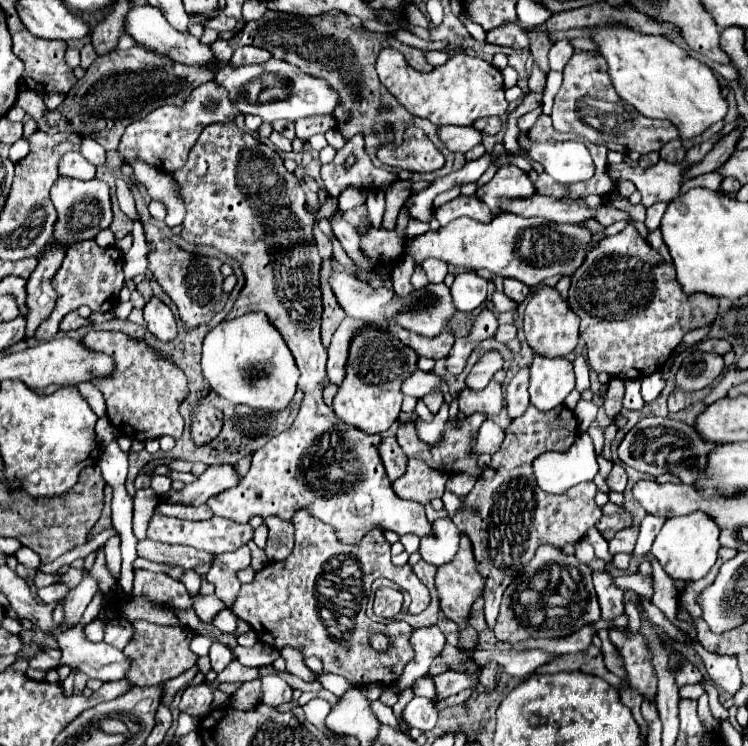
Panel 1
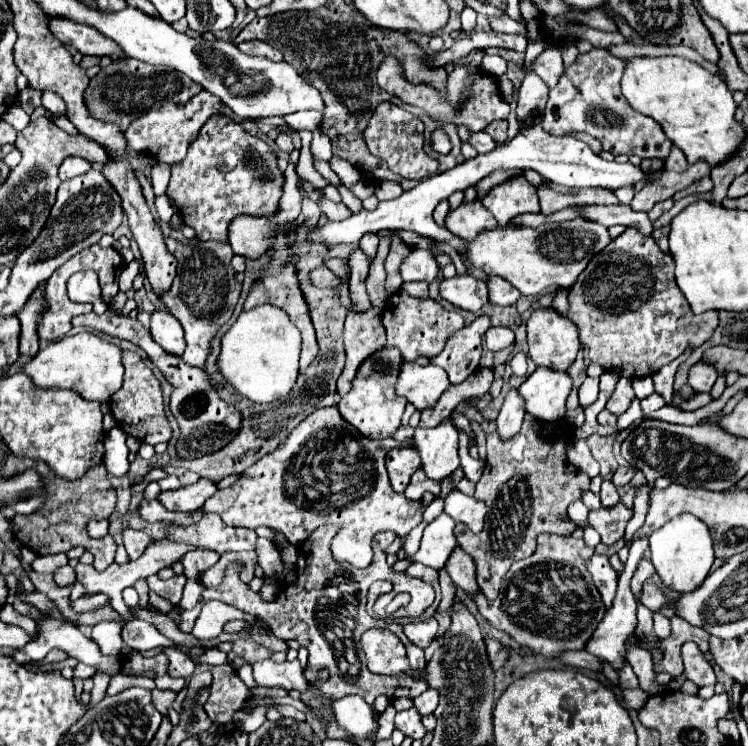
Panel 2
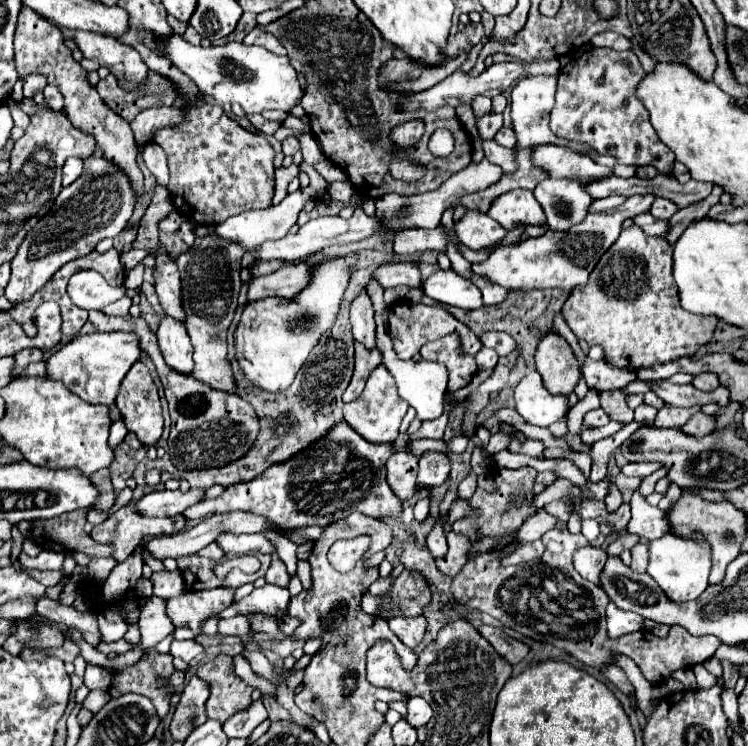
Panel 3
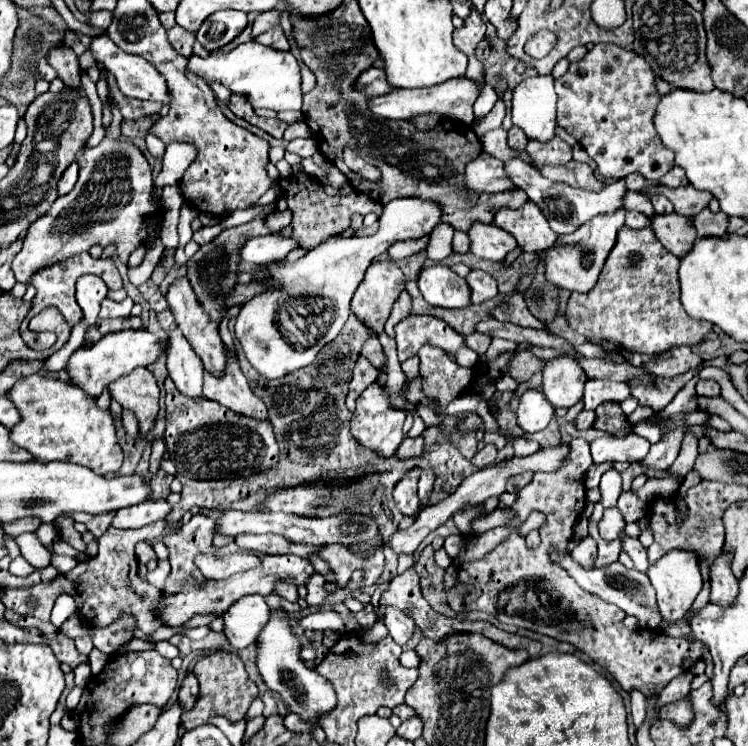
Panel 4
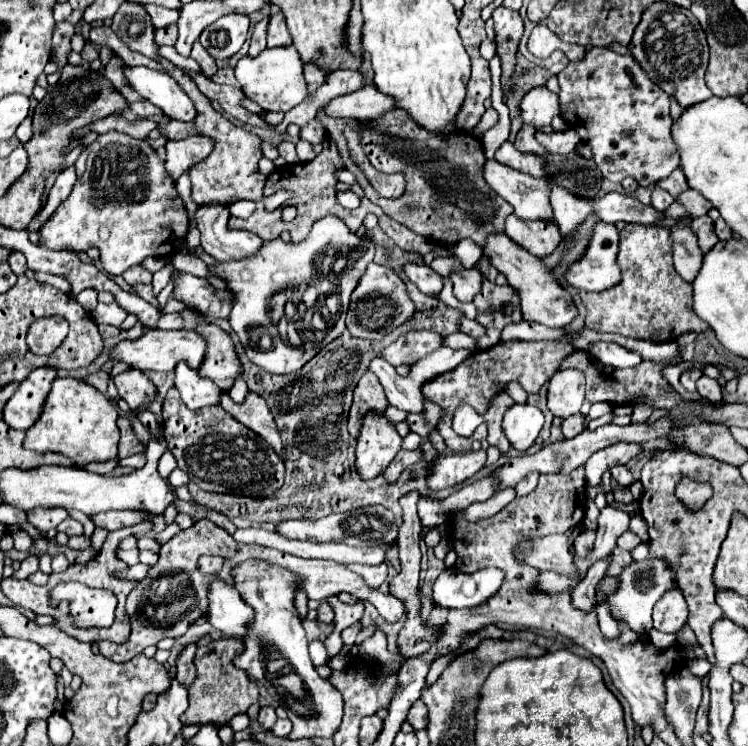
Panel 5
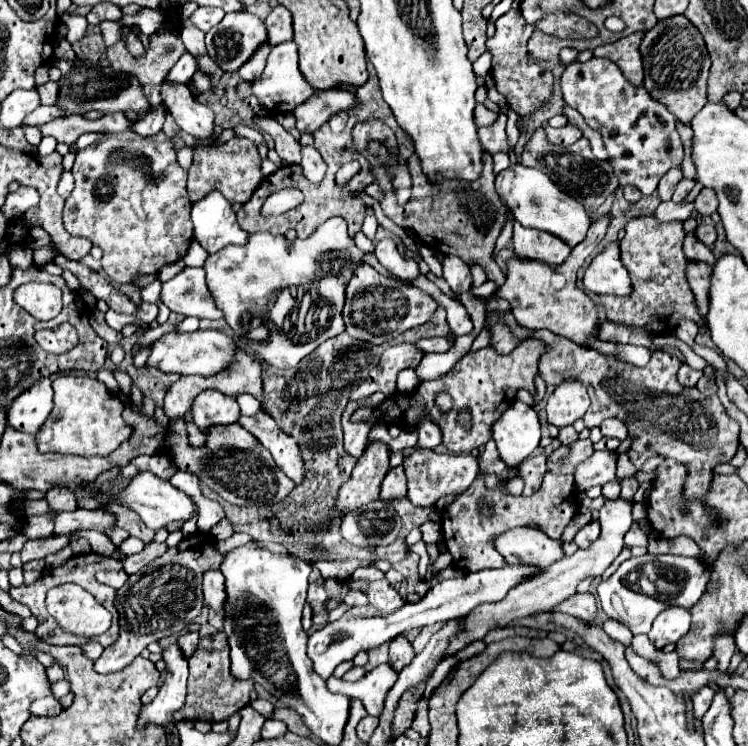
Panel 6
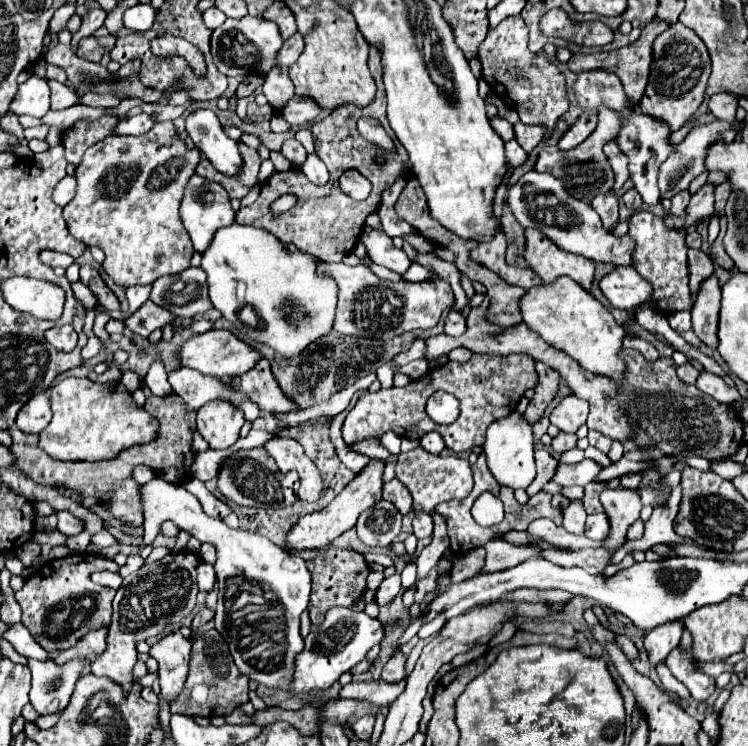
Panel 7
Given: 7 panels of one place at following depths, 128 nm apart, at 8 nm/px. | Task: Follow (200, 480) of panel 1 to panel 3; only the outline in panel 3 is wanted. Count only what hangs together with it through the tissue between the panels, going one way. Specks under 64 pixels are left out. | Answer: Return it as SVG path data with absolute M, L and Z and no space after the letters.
M154 490L142 496L134 510L140 516L150 516L150 518L166 518L174 514L182 514L188 506L200 502L204 496L202 490L188 490L188 492L170 492L170 490Z

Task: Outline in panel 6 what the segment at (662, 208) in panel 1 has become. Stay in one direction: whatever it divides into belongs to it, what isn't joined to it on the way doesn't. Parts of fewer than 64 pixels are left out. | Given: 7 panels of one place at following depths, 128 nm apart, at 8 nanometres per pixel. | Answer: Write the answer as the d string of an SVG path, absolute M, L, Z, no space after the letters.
M678 166L678 168L670 168L670 170L662 176L662 180L660 180L660 184L658 184L660 200L670 200L672 194L674 194L674 190L676 190L676 184L678 184L682 178L684 178L684 174L682 174L682 168L680 168L680 166Z

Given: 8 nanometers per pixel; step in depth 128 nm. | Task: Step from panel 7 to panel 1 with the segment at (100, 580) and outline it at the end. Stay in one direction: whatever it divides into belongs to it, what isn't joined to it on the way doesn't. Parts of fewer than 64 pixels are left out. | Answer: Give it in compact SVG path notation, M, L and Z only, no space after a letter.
M136 570L134 576L134 596L146 594L164 608L190 608L192 598L180 580L170 578L162 572Z

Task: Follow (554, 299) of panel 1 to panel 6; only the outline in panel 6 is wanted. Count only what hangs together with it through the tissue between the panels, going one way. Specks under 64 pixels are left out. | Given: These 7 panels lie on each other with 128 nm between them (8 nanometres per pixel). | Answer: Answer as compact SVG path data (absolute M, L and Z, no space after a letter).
M568 380L568 384L560 384L548 398L548 424L554 424L558 428L570 426L586 414L588 406L590 398L586 394L586 388L582 384L576 384L576 380Z

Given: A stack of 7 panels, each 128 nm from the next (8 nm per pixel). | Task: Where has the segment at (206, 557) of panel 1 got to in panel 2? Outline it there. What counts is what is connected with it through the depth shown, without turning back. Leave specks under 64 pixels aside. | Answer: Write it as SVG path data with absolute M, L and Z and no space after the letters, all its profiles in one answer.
M132 528L124 530L124 546L126 546L130 560L136 560L144 552L146 544L150 544L150 542L152 542L152 538L146 536L144 532L138 532L138 530L132 530Z

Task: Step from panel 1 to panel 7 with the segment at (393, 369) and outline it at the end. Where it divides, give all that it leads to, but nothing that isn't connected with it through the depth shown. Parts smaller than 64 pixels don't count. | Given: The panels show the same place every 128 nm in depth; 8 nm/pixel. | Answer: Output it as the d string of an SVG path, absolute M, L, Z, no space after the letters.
M372 460L368 464L368 468L364 468L364 472L360 472L360 476L356 476L346 488L344 492L340 492L340 496L336 496L332 500L332 504L328 504L322 512L314 512L308 516L302 516L286 534L286 550L288 552L300 552L300 550L314 550L314 548L322 548L328 546L334 538L338 538L340 534L344 534L346 530L354 528L358 516L366 510L372 508L380 498L382 498L382 472L384 472L384 462Z

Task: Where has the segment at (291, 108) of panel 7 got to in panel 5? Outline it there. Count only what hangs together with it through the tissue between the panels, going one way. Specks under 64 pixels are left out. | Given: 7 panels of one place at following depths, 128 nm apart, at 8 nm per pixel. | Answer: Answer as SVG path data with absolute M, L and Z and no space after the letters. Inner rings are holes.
M362 86L356 92L342 94L332 98L322 106L322 112L330 118L354 118L354 120L370 120L388 112L388 108L396 108L388 96L384 96L374 86ZM314 116L306 126L300 128L300 138L310 144L320 144L324 138L324 124L318 116Z

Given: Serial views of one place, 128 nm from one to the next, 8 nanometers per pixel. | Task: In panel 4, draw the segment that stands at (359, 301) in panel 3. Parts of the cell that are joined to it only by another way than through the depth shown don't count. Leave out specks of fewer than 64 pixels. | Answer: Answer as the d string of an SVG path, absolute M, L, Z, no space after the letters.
M378 338L366 340L366 344L364 344L364 348L362 348L362 354L364 354L364 358L372 360L374 368L382 370L382 364L384 364L384 358L386 358L386 356L384 356L384 352L382 352L382 346L380 346Z

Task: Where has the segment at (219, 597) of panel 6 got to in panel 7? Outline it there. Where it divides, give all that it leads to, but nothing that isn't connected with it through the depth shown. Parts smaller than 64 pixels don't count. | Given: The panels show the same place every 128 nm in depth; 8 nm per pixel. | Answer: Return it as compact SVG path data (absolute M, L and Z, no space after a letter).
M200 560L198 566L196 566L196 570L198 570L198 586L200 586L200 590L210 592L214 588L214 580L216 580L214 568L210 564L206 564L206 562Z

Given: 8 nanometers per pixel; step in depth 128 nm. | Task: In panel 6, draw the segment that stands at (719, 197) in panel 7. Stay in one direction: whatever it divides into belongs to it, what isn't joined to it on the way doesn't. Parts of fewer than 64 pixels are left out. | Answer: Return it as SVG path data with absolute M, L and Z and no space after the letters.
M704 188L704 190L698 194L698 198L696 198L694 204L696 204L696 212L706 214L706 216L710 216L712 212L718 210L718 198L716 198L716 194L714 194L712 188Z

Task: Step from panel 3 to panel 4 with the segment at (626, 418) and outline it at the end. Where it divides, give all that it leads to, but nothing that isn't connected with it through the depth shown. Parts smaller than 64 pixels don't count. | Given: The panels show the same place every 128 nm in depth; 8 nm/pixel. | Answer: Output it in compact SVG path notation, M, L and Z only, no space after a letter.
M604 402L596 408L596 420L592 424L596 430L604 430L616 436L624 436L630 428L626 414L620 410L618 402Z

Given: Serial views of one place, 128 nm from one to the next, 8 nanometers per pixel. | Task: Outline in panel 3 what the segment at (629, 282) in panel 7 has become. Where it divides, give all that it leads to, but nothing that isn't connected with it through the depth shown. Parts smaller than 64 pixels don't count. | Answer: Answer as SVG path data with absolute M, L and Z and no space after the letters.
M630 196L626 202L608 212L588 214L588 220L572 226L568 232L552 232L538 238L528 238L516 246L496 248L486 262L472 264L474 274L484 274L492 282L504 286L506 290L544 290L544 288L562 288L572 290L588 282L590 272L602 258L602 254L618 240L622 232L622 222L638 214L648 212L652 206L652 196Z

